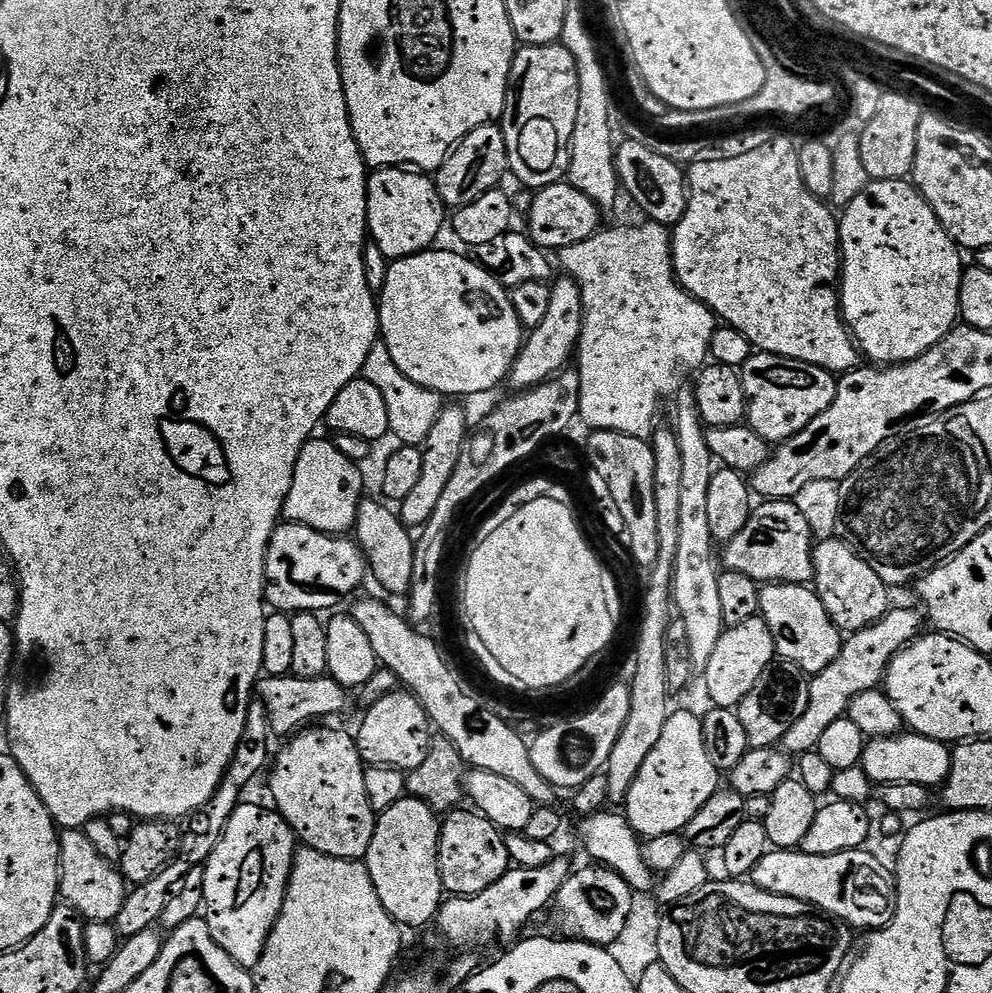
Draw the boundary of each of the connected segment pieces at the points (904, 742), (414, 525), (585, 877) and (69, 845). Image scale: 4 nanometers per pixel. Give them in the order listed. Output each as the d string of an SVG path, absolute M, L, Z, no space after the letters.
M908 730L898 736L887 736L877 740L868 740L864 746L862 767L873 785L910 782L926 786L929 790L943 785L950 774L952 748L945 741L918 736Z
M445 406L442 414L438 414L438 422L434 422L434 427L430 429L430 434L426 434L422 445L424 457L422 458L422 479L414 485L414 491L408 495L404 500L399 501L398 515L409 529L420 530L428 523L430 514L434 514L434 506L438 506L438 501L442 499L442 490L446 490L446 482L450 482L454 470L458 467L458 458L462 458L462 450L464 449L464 442L470 435L470 424L468 428L468 416L460 408L452 408L452 406Z
M588 866L573 871L558 890L554 901L556 924L565 937L584 940L588 944L609 946L628 929L634 893L630 885L614 870L603 866Z
M64 830L60 838L60 896L63 903L79 912L85 921L115 921L118 910L122 910L126 895L126 881L119 871L86 838L83 830Z

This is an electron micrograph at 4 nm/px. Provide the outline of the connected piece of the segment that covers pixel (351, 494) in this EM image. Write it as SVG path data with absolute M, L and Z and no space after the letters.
M331 439L309 440L304 445L302 454L298 454L298 462L294 466L294 482L290 482L290 494L284 503L283 519L310 526L328 536L351 533L356 527L358 506L365 495L360 471L355 462L337 450Z

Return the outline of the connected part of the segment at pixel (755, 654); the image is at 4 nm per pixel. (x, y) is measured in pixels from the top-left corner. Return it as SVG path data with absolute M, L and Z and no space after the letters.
M758 615L750 618L750 622L725 628L709 664L702 671L704 688L712 699L711 703L718 708L739 709L742 698L746 698L746 694L754 690L754 682L762 678L762 670L769 668L776 659L774 634L770 634L770 626L766 626L763 616Z

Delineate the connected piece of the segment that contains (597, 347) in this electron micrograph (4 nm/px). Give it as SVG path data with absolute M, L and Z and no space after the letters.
M662 224L645 225L645 228L616 228L613 232L601 230L586 242L558 252L561 266L580 288L584 303L584 329L578 345L579 419L587 427L620 428L642 440L648 440L657 427L656 407L660 399L675 397L684 372L699 369L709 359L710 342L718 327L716 315L680 287L672 267L672 232Z

